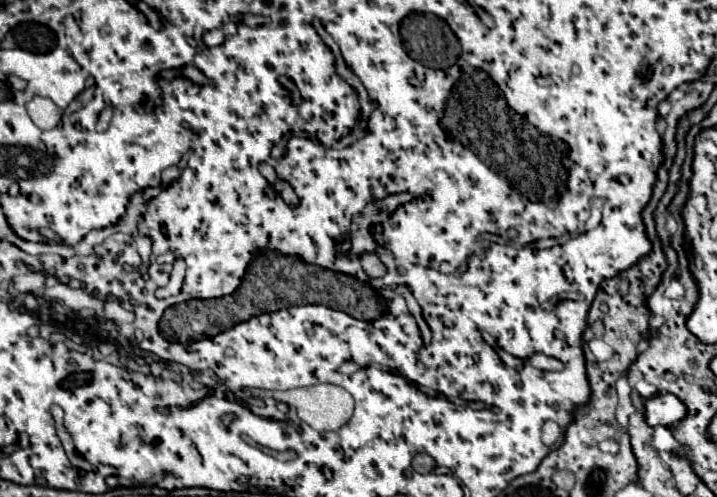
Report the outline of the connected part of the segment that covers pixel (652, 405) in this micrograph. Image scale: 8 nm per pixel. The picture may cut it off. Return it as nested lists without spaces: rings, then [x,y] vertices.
[[[659,394],[645,402],[647,408],[647,422],[651,426],[673,426],[685,418],[685,404],[677,400],[673,394]]]

